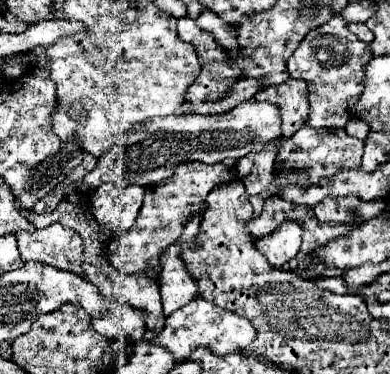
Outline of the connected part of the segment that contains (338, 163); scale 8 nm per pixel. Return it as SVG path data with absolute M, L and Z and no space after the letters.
M302 127L294 137L284 137L282 149L278 153L278 161L284 161L284 169L306 169L310 173L308 183L318 183L322 177L334 175L342 169L356 169L360 167L362 159L362 147L364 143L356 137L346 135L344 129L314 129L314 127Z

